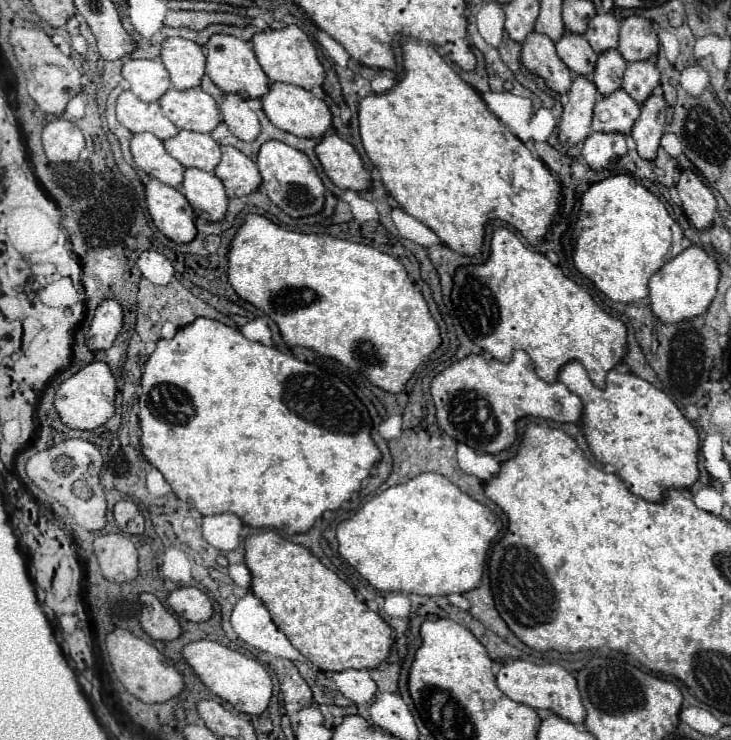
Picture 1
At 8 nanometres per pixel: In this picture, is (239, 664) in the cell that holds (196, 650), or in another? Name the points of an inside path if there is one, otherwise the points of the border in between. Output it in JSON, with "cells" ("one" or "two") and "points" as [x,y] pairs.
{"cells":"one","points":[[218,662]]}

